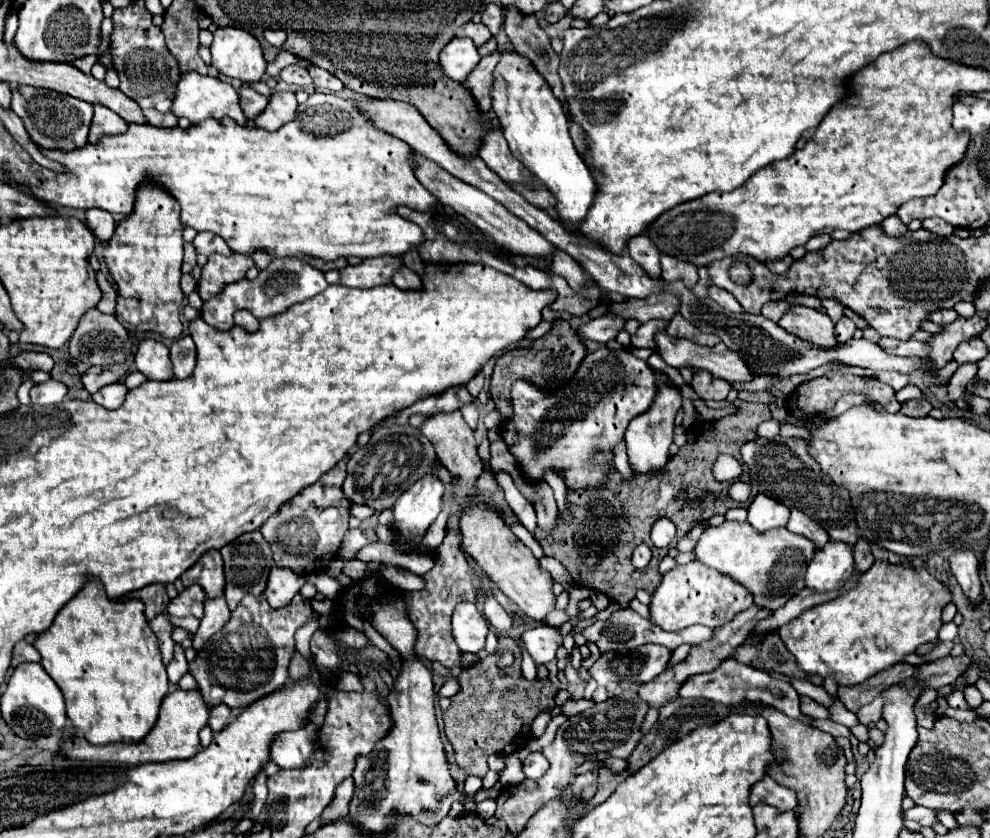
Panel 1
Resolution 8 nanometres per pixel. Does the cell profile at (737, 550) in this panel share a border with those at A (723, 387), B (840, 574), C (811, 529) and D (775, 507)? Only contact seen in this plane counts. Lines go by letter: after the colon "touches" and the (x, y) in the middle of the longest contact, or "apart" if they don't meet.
A: apart
B: touches (807, 568)
C: touches (802, 536)
D: touches (765, 530)

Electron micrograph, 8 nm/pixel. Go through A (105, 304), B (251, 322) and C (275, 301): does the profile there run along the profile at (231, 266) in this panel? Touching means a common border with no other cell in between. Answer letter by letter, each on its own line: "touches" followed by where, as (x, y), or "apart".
A: apart
B: apart
C: touches (223, 288)

